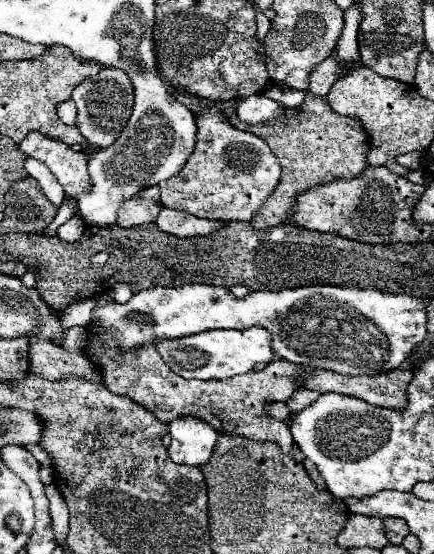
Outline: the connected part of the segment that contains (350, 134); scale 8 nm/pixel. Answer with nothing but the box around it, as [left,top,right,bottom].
[213,92,369,230]

